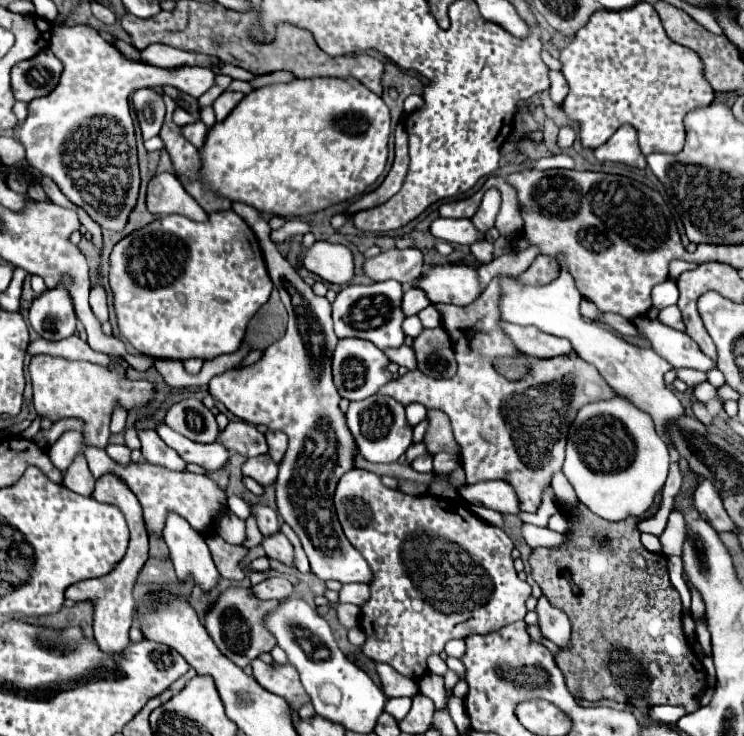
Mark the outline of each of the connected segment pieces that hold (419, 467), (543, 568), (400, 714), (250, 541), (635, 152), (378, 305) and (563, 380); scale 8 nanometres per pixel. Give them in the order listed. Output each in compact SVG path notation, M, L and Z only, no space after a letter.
M428 453L428 455L420 455L414 463L412 463L412 467L414 467L414 471L418 471L418 473L432 473L432 455Z
M578 503L576 507L572 509L562 509L564 515L568 517L568 543L564 547L540 547L540 549L534 549L532 555L530 555L530 567L532 567L532 575L536 579L536 583L544 587L544 583L552 583L552 587L558 585L558 579L560 579L560 571L568 571L570 577L572 577L572 583L576 587L576 591L572 589L570 581L564 577L564 605L560 603L554 603L558 605L560 609L564 609L572 621L572 635L570 635L570 645L566 649L560 649L558 655L556 655L556 665L562 669L564 677L566 677L566 685L568 689L572 691L572 695L580 697L580 699L586 699L586 701L600 701L600 699L614 699L614 701L620 701L620 703L626 703L626 705L648 705L648 707L656 705L684 705L684 707L700 707L700 697L707 689L705 682L706 672L704 670L698 670L696 667L696 655L694 655L694 649L692 645L688 643L684 631L682 631L682 601L680 601L680 595L678 591L672 587L670 579L668 579L668 571L666 571L666 557L662 553L650 553L644 549L644 545L640 543L640 531L638 531L638 523L644 521L644 519L650 519L654 513L656 513L656 505L644 515L644 517L628 517L620 523L610 523L606 519L600 519L598 515L594 515L592 511L588 511L588 507L584 507L582 503Z
M398 697L398 699L390 699L388 703L386 703L386 707L384 707L384 711L388 713L388 715L392 715L394 719L404 719L406 715L408 715L408 711L410 711L410 697Z
M253 515L246 520L246 539L243 542L243 546L250 550L251 548L261 544L263 535L260 533L256 519Z
M622 125L604 145L594 149L594 157L602 163L612 161L612 163L638 167L638 169L646 167L646 157L638 147L637 131L630 125Z
M384 281L372 285L348 285L336 295L332 303L334 333L338 339L344 337L368 339L376 343L376 347L380 349L400 347L404 343L404 333L402 333L404 313L400 303L402 303L402 285L396 281Z
M492 279L488 289L482 293L482 297L468 307L458 309L454 305L438 305L438 311L444 317L444 329L448 331L452 340L458 363L458 373L454 377L433 379L416 369L380 387L378 395L394 397L404 407L410 403L420 403L426 409L444 411L452 421L454 439L460 447L460 461L466 471L466 481L472 485L488 479L502 479L514 487L520 501L520 511L536 511L540 507L540 497L544 487L550 483L552 475L562 469L566 433L576 411L588 403L600 399L612 399L614 391L612 387L608 387L608 383L604 383L596 367L582 361L578 355L564 355L564 357L538 361L534 373L522 381L508 381L502 375L498 375L492 367L492 361L500 355L516 353L516 347L498 327L498 317L496 317L498 291L500 291L498 281Z

